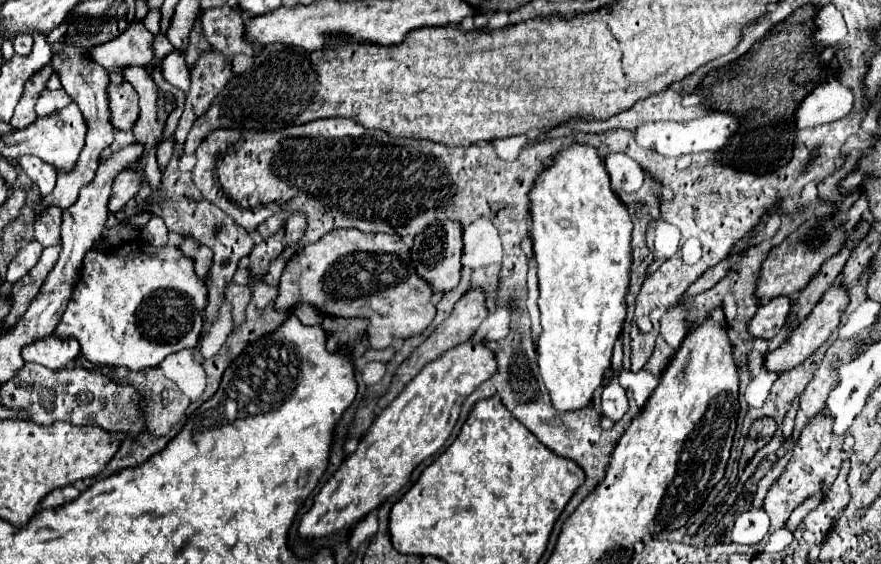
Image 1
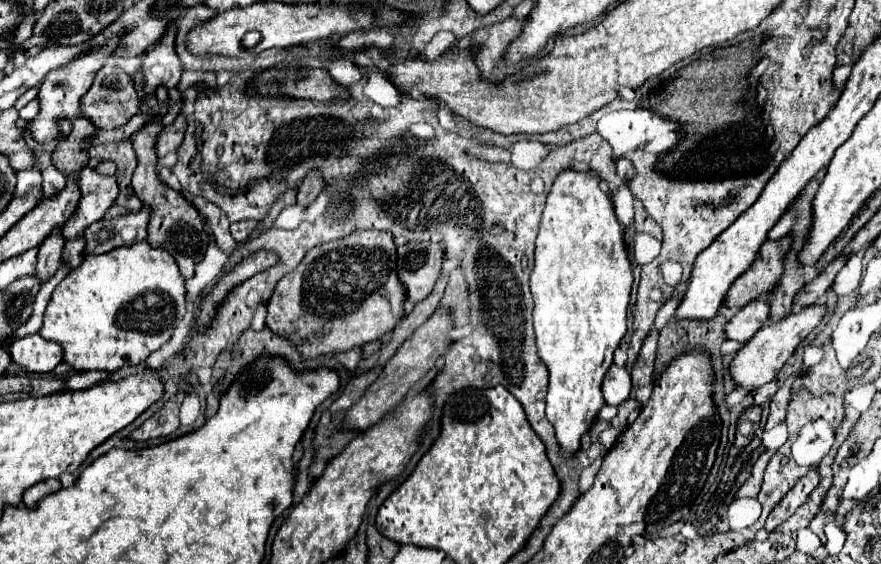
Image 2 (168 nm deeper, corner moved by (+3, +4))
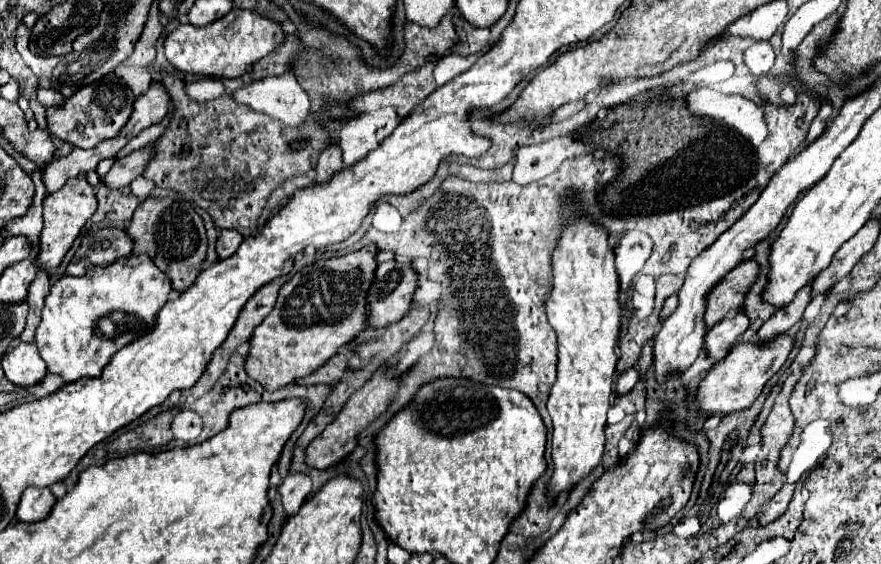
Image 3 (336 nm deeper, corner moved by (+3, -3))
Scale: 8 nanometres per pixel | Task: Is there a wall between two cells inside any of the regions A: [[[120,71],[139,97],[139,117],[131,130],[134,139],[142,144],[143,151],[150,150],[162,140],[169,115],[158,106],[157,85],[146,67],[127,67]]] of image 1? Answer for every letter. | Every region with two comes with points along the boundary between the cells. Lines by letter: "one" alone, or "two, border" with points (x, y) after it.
A: one

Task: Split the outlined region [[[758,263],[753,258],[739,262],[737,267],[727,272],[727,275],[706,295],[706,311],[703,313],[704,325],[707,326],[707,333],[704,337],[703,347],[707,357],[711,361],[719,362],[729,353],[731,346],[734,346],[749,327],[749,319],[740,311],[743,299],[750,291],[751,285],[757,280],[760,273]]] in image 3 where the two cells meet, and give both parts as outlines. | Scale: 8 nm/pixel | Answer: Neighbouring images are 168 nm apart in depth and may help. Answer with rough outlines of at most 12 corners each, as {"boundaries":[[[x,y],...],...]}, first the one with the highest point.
{"boundaries":[[[753,258],[737,267],[707,293],[703,313],[707,330],[740,312],[758,278]],[[734,312],[708,329],[703,347],[719,362],[749,327],[743,312]]]}

